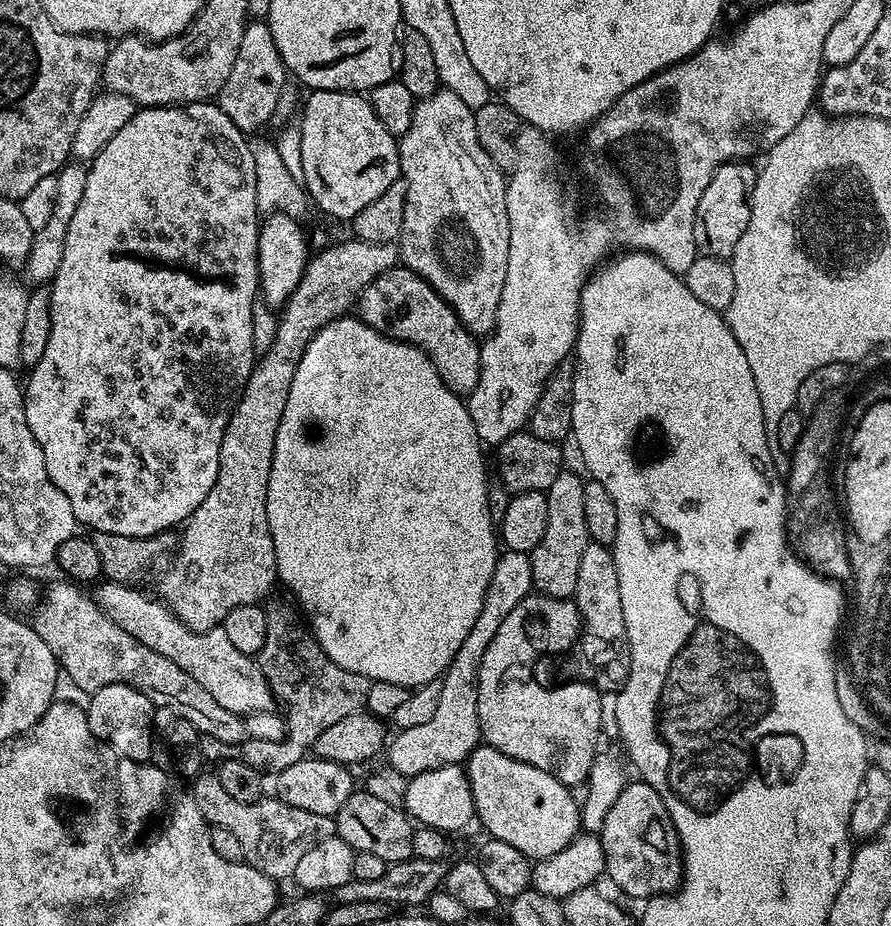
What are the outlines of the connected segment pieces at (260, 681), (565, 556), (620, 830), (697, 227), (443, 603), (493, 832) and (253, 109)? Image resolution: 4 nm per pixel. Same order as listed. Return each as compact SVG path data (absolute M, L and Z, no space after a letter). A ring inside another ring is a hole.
M104 582L100 586L94 592L96 605L114 623L122 626L126 634L138 638L142 646L150 646L150 650L158 650L162 658L170 658L170 662L182 666L182 670L186 670L186 674L190 674L198 686L203 686L210 693L210 698L214 698L218 706L226 706L226 710L241 718L255 712L273 711L274 697L259 663L230 643L224 627L195 632L185 626L167 604L155 595L143 596L132 584Z
M561 470L558 478L546 493L546 534L542 534L542 542L531 552L532 586L541 596L550 598L573 599L578 586L578 570L582 563L582 550L590 543L586 530L586 513L583 508L585 477L576 472Z
M628 782L621 794L606 814L605 822L598 833L602 850L605 854L607 878L613 880L628 896L633 896L639 902L647 902L654 896L667 896L676 891L684 878L684 852L680 849L680 839L676 827L672 825L670 814L658 794L648 784L643 782Z
M729 162L719 164L710 178L710 186L702 190L702 198L698 198L698 210L694 218L694 242L697 253L705 256L731 257L734 246L738 246L738 238L746 231L746 222L750 222L750 206L752 187L756 185L757 169L751 168L748 162Z
M352 314L329 322L306 346L294 370L286 410L282 410L282 422L274 438L274 458L270 466L270 482L266 486L266 522L270 522L270 538L274 538L279 583L285 584L296 595L295 603L302 609L312 635L342 670L364 675L370 681L390 682L409 690L420 688L432 680L440 680L454 654L458 654L458 646L466 642L466 634L470 634L478 619L478 610L482 610L498 555L498 528L488 505L490 479L484 469L480 448L482 442L468 413L467 403L442 382L438 370L420 348L392 340Z
M485 743L470 753L466 771L478 824L480 820L491 839L507 842L533 861L556 854L581 831L581 805L576 802L573 789L558 782L554 774L546 774L546 770L538 770L538 766L518 762Z
M252 22L242 34L242 46L238 46L238 58L234 58L234 67L223 84L218 103L226 118L234 122L245 134L256 134L271 116L277 115L276 106L280 96L286 91L284 84L286 69L279 56L274 37L267 23ZM256 23L256 24L255 24Z

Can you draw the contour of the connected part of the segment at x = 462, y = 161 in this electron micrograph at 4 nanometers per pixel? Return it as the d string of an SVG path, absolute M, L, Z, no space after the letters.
M441 87L424 100L416 101L412 121L406 134L399 137L398 147L400 149L400 175L406 182L406 214L398 241L403 267L409 268L410 271L426 281L455 310L457 318L464 323L465 328L473 336L483 338L496 326L498 302L502 298L502 286L506 286L506 258L510 258L510 222L506 218L505 173L501 172L498 166L494 166L494 162L490 162L490 154L486 154L486 150L482 150L482 146L478 142L478 130L473 109L468 108L466 102L462 102L462 98L458 98L458 94L454 94L446 87Z

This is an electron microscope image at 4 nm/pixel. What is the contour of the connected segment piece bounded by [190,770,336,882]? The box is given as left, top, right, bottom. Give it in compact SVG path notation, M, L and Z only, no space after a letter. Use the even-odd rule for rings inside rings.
M208 770L201 771L191 781L190 791L194 802L198 802L198 810L202 810L209 825L230 830L239 839L244 855L243 863L277 882L292 877L294 866L298 866L302 854L306 854L306 850L310 850L310 846L314 846L317 840L325 840L336 833L333 817L310 814L275 798L261 798L252 804L238 802L226 794L218 776L211 771L208 773Z

